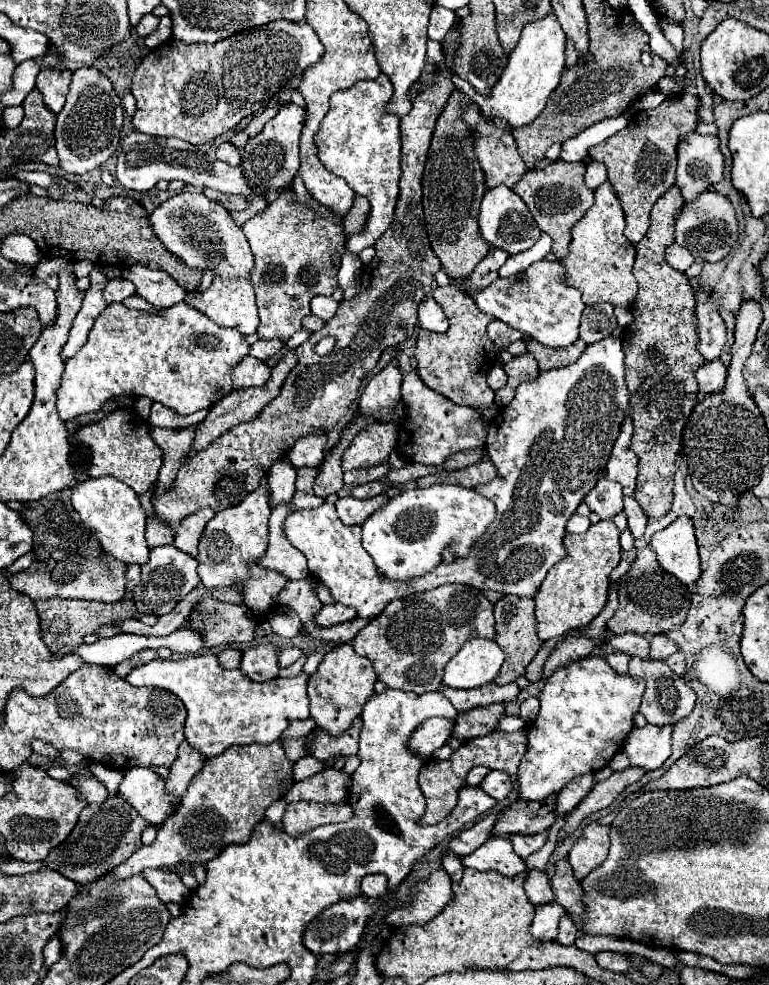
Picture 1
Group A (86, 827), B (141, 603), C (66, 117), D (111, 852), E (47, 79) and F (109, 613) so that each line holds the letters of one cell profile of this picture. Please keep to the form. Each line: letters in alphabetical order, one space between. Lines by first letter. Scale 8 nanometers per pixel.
A D
B
C
E
F

